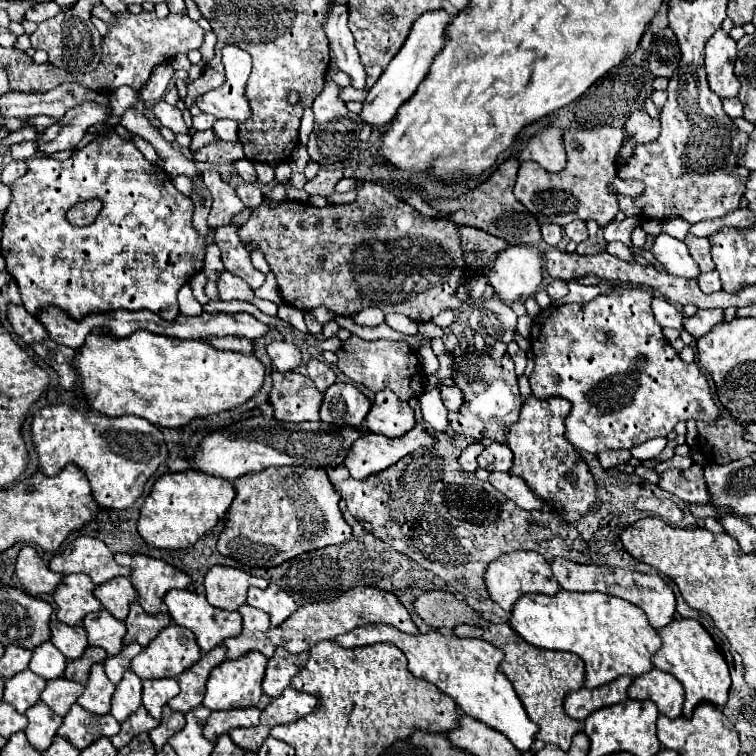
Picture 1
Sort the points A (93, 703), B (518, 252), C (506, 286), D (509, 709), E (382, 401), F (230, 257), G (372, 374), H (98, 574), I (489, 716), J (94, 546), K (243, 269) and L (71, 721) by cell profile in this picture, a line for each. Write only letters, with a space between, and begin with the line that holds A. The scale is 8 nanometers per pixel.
A
B C
D I
E
F K
G
H J
L

